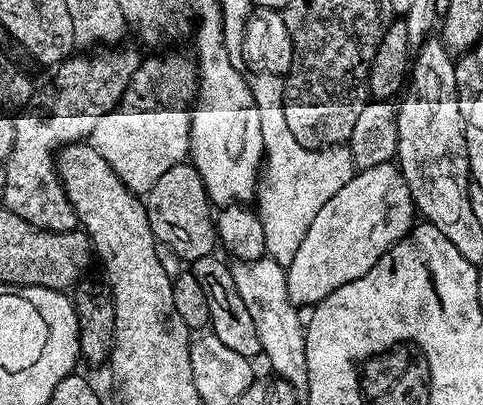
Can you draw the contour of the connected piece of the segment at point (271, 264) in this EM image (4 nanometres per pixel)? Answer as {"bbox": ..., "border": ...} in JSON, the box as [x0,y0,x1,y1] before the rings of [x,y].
{"bbox":[231,257,308,389],"border":[[[265,257],[245,263],[236,261],[231,264],[231,268],[234,285],[238,285],[238,293],[242,296],[242,301],[246,301],[246,309],[250,309],[254,329],[258,329],[263,358],[268,358],[269,365],[276,370],[275,374],[279,378],[285,379],[297,389],[307,388],[308,370],[304,340],[306,323],[296,304],[290,302],[285,264]]]}

